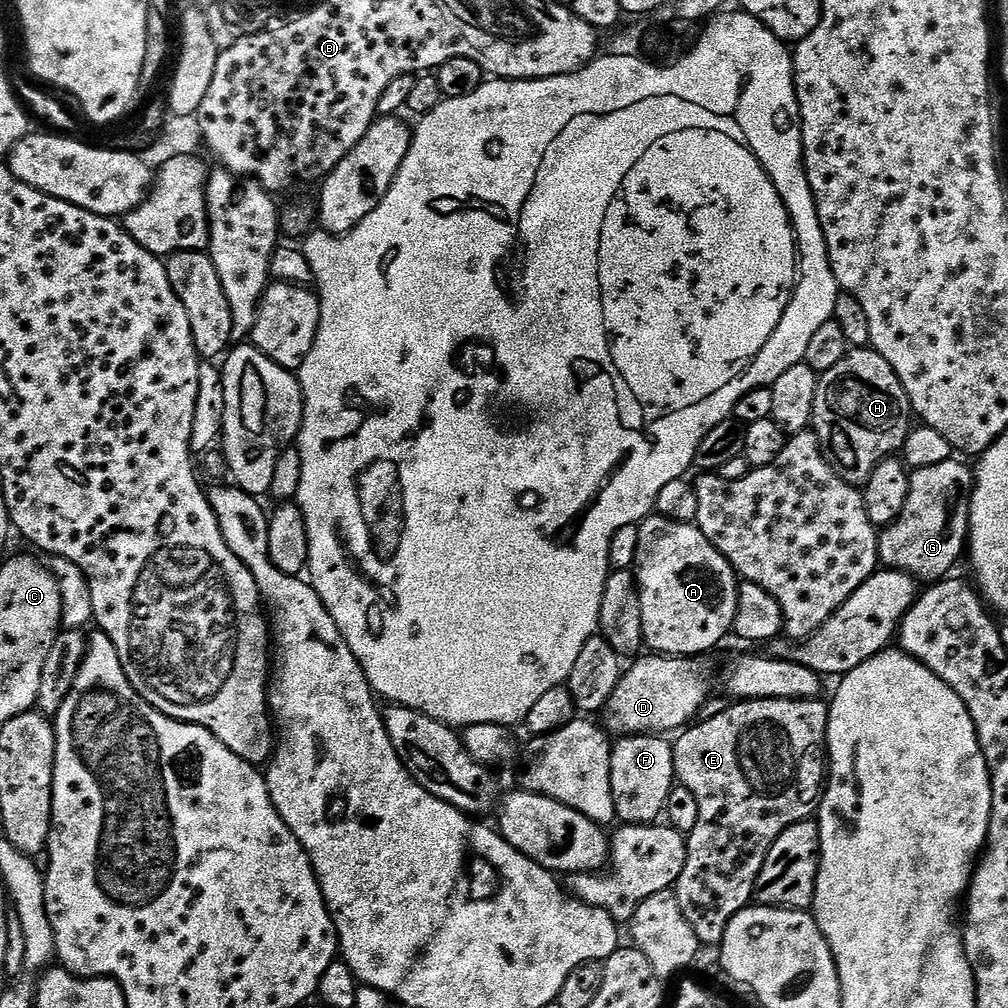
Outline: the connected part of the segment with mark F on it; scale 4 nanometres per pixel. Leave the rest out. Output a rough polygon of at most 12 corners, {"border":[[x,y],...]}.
{"border":[[663,735],[612,745],[616,815],[655,824],[677,783]]}

